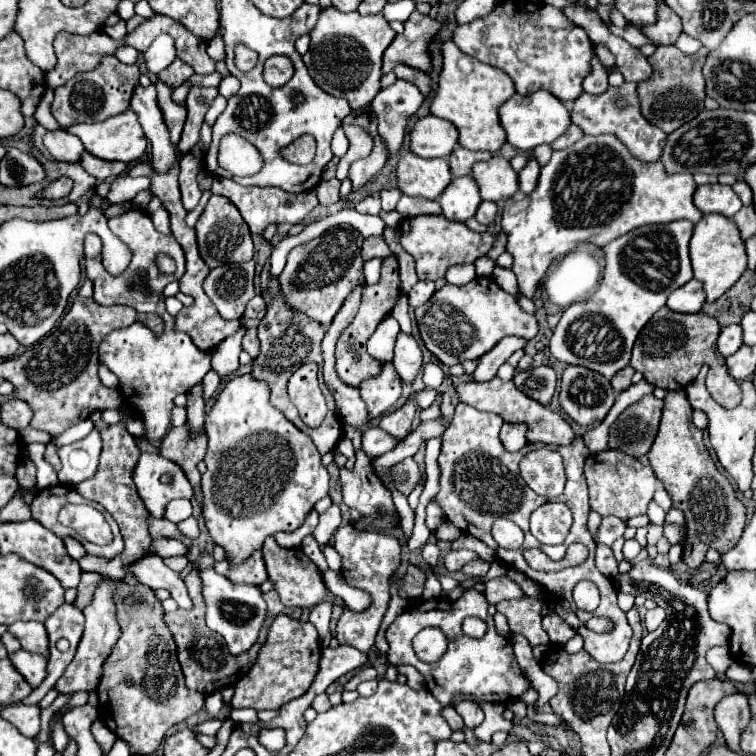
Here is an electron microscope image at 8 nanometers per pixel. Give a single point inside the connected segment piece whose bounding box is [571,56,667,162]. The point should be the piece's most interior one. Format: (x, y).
(595, 115)

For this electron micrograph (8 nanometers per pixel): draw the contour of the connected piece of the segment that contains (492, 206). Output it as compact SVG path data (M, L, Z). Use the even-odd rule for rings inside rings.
M481 202L479 210L475 214L475 220L481 222L481 224L485 224L485 226L489 226L491 222L495 222L497 210L499 210L499 206L495 202Z

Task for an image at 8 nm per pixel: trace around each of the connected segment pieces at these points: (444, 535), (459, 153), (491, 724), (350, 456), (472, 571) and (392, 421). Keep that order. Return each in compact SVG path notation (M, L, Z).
M443 520L443 524L435 530L435 534L437 534L437 540L449 540L449 542L453 542L453 540L457 540L461 536L461 530L455 528L449 520Z
M457 146L453 150L453 156L449 156L449 166L451 166L453 176L459 178L459 176L469 176L475 162L489 160L489 158L491 158L489 152L471 152L471 150L463 148L463 146Z
M457 693L453 697L453 704L457 705L461 701L472 701L481 706L483 708L483 712L485 712L485 720L483 720L483 724L481 726L477 726L473 732L475 732L475 736L479 738L479 740L483 740L483 742L491 742L491 736L497 732L497 730L505 730L505 732L509 732L511 730L511 726L513 726L513 722L511 720L505 720L503 717L503 712L505 710L505 704L502 702L483 702L476 697L470 695L464 695Z
M343 438L341 444L337 444L335 450L347 456L347 464L345 464L345 468L353 468L353 466L355 466L355 450L353 450L353 444L351 444L349 438Z
M473 560L473 562L469 562L469 564L465 564L463 568L461 568L461 572L465 574L465 576L471 576L471 578L477 578L477 576L485 576L487 572L489 572L489 562L485 562L485 560Z
M411 398L409 402L405 402L399 410L391 412L391 414L385 414L381 420L379 420L379 426L383 430L387 430L389 434L397 436L397 438L405 438L411 430L411 422L413 422L413 416L417 412L417 402Z

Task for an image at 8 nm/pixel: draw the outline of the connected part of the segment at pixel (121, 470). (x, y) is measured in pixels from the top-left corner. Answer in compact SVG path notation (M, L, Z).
M121 422L115 426L103 428L101 438L103 438L103 452L101 452L99 470L93 478L77 484L77 492L81 496L85 496L87 500L99 502L115 518L115 522L121 528L123 540L125 540L125 552L115 556L113 560L87 554L83 558L79 558L79 566L89 572L105 572L105 574L113 576L115 580L123 580L127 576L127 568L131 564L135 564L137 560L141 560L149 552L149 546L151 546L151 536L147 532L147 522L145 522L149 512L143 506L137 490L135 490L135 484L133 484L133 468L137 466L141 450L137 448L135 438L125 430L125 426Z

